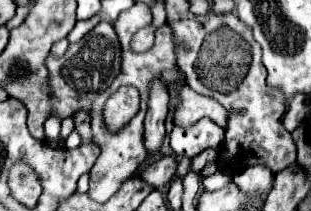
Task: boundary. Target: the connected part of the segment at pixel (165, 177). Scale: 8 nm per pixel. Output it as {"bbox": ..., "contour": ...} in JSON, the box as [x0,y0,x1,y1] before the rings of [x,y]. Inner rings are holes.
{"bbox":[141,156,177,188],"contour":[[[163,156],[141,172],[141,178],[147,180],[149,184],[155,184],[155,188],[165,188],[175,176],[177,176],[177,160],[173,156]]]}

